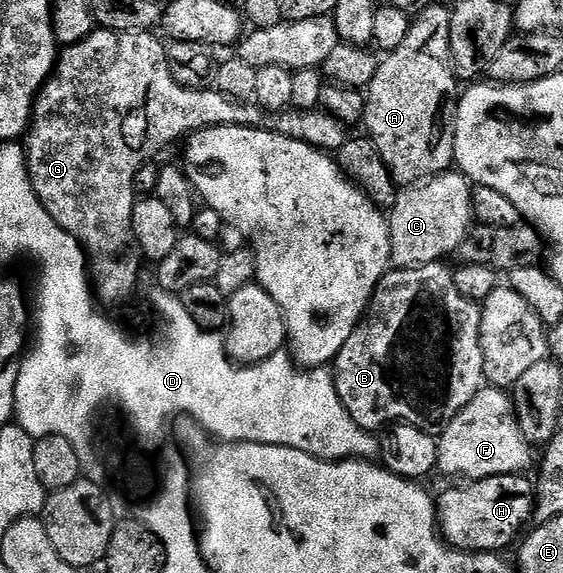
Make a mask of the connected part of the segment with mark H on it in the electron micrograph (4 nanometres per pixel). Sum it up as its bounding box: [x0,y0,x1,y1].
[437,474,535,554]

